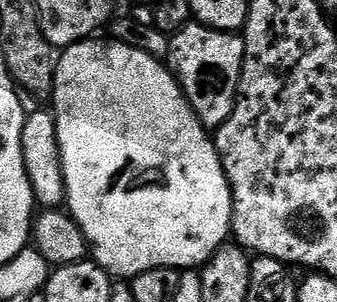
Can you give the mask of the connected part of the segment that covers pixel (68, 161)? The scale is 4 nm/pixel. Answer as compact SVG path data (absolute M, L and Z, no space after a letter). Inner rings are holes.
M87 39L71 45L66 53L57 58L58 70L54 76L54 96L52 112L54 122L58 124L58 142L66 180L66 205L74 222L82 228L88 242L89 252L101 269L105 269L114 279L129 279L144 271L156 267L168 267L179 271L194 271L206 264L216 250L227 244L231 236L230 220L234 214L234 196L230 194L230 184L226 172L222 170L222 160L214 148L211 134L198 122L198 116L192 112L189 103L182 95L173 72L159 58L150 57L144 51L136 51L113 39L98 41Z

